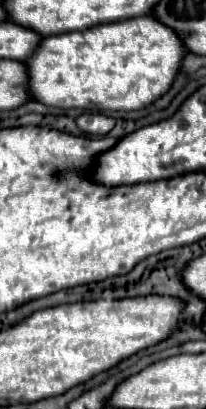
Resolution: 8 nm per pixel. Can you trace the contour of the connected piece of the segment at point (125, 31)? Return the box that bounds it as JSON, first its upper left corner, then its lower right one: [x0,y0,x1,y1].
[26,16,186,110]

